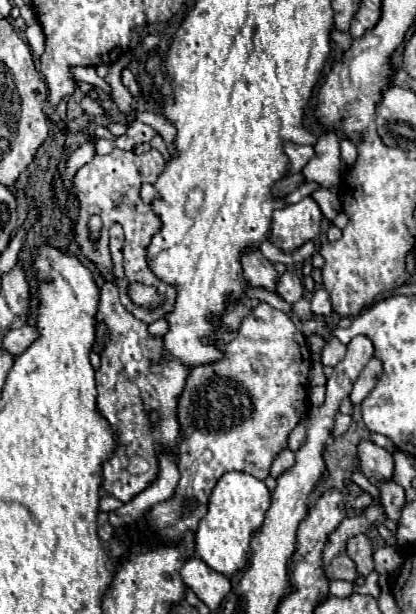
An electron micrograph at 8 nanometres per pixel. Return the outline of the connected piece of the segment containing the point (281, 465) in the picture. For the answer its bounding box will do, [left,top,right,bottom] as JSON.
[271,448,295,478]

